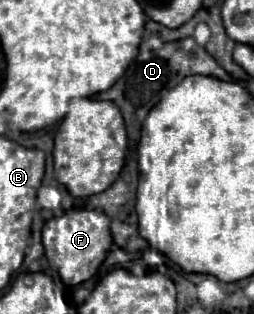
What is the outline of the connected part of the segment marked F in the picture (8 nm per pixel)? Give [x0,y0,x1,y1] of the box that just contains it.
[42,210,113,286]

